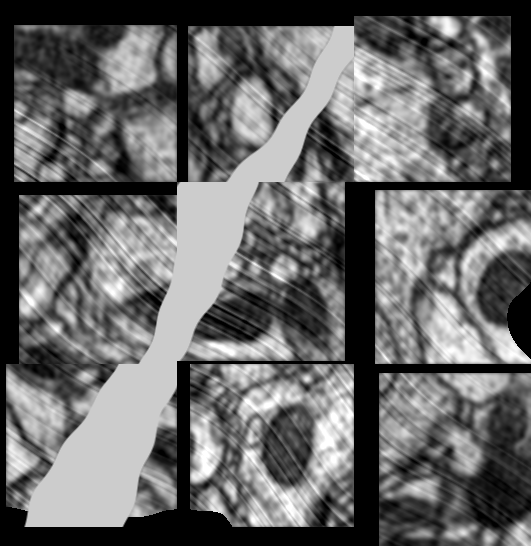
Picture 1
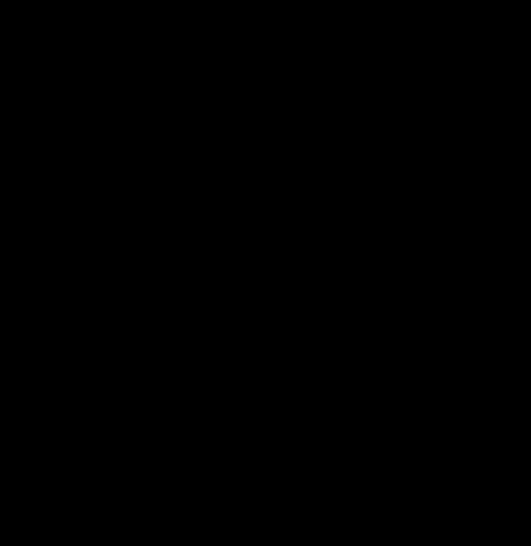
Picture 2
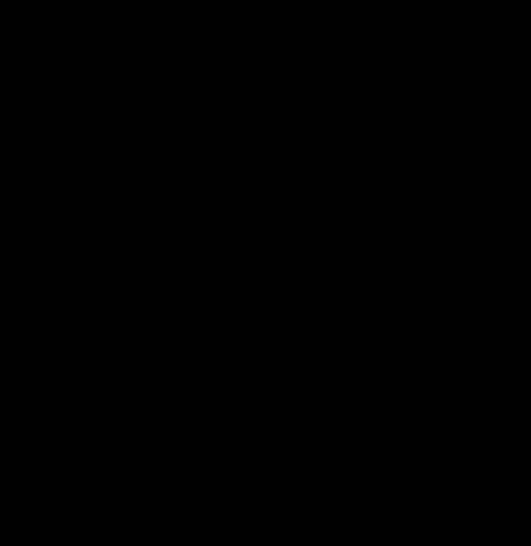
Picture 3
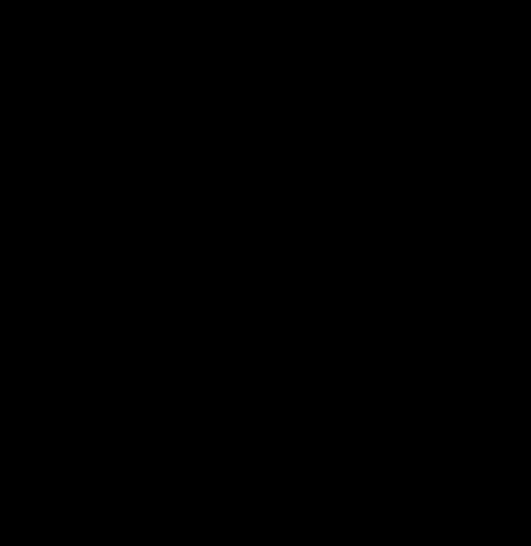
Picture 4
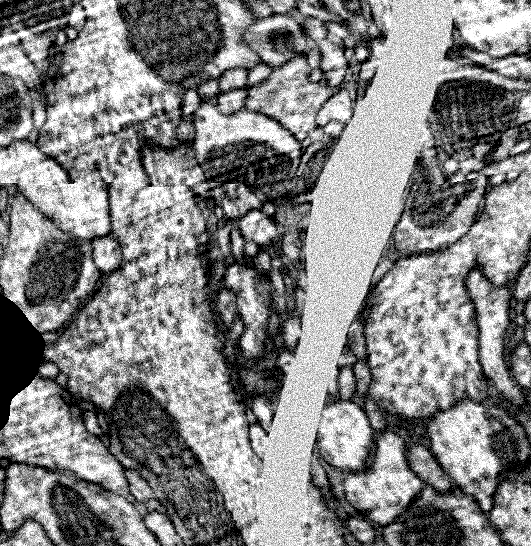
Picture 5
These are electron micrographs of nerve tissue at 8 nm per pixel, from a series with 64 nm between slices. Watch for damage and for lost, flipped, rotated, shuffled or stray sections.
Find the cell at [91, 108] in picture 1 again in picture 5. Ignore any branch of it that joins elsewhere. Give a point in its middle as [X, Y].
[523, 367]

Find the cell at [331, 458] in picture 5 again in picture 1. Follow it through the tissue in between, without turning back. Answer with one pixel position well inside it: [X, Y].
[251, 119]

